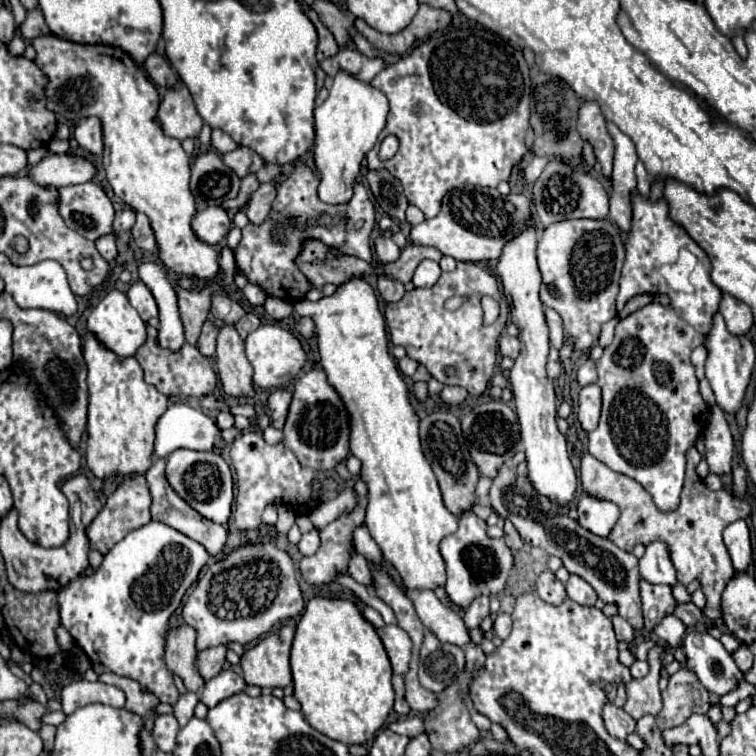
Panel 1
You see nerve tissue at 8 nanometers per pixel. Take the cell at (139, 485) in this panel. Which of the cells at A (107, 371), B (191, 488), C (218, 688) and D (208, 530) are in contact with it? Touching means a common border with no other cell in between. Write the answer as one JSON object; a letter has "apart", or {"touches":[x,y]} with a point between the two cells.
{"A":{"touches":[134,473]},"B":"apart","C":"apart","D":{"touches":[150,496]}}

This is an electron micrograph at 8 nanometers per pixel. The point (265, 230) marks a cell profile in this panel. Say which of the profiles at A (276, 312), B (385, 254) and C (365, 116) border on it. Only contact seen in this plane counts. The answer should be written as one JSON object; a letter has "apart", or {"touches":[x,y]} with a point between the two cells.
{"A":{"touches":[281,298]},"B":{"touches":[371,244]},"C":{"touches":[329,202]}}

